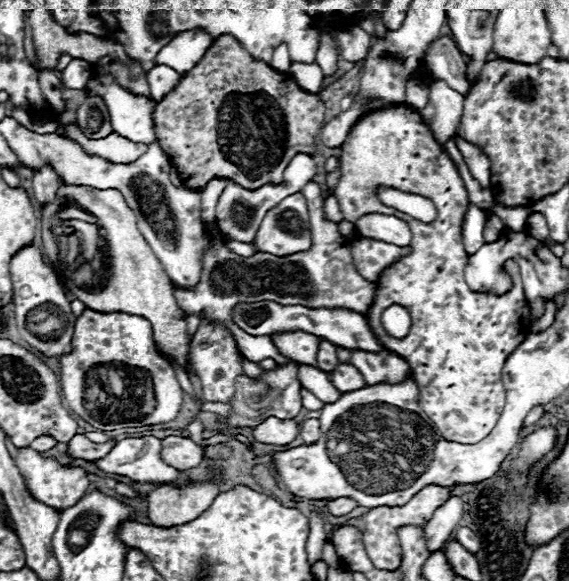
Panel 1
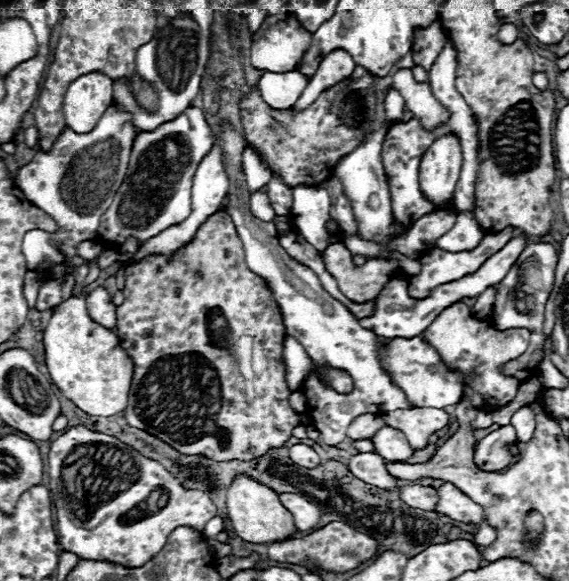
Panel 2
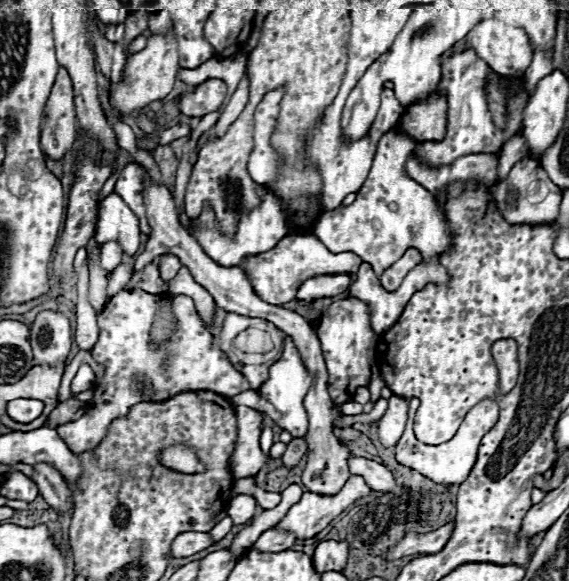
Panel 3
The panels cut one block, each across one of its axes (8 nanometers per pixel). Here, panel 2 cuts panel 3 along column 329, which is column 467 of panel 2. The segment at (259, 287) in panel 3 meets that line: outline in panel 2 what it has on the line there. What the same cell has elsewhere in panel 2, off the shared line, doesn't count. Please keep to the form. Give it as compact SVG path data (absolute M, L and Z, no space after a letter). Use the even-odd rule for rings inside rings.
M504 228L498 234L486 234L476 248L462 250L462 252L448 252L448 250L442 250L442 248L430 248L430 250L426 250L424 254L420 254L420 274L408 276L408 294L412 298L422 300L422 298L430 296L432 290L438 288L440 284L446 284L450 280L458 280L462 276L468 276L470 272L476 272L494 252L498 252L500 248L504 248L514 238L514 234L516 234L514 228Z

